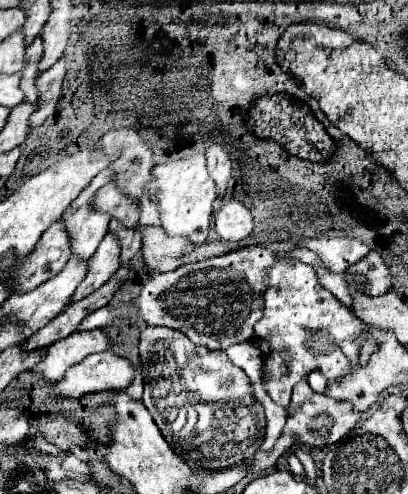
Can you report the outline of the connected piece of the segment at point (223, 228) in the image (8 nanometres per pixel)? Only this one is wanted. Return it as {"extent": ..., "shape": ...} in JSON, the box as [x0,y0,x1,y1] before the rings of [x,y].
{"extent":[214,202,254,242],"shape":[[[228,202],[214,214],[214,228],[226,242],[240,242],[254,232],[254,218],[240,202]]]}

